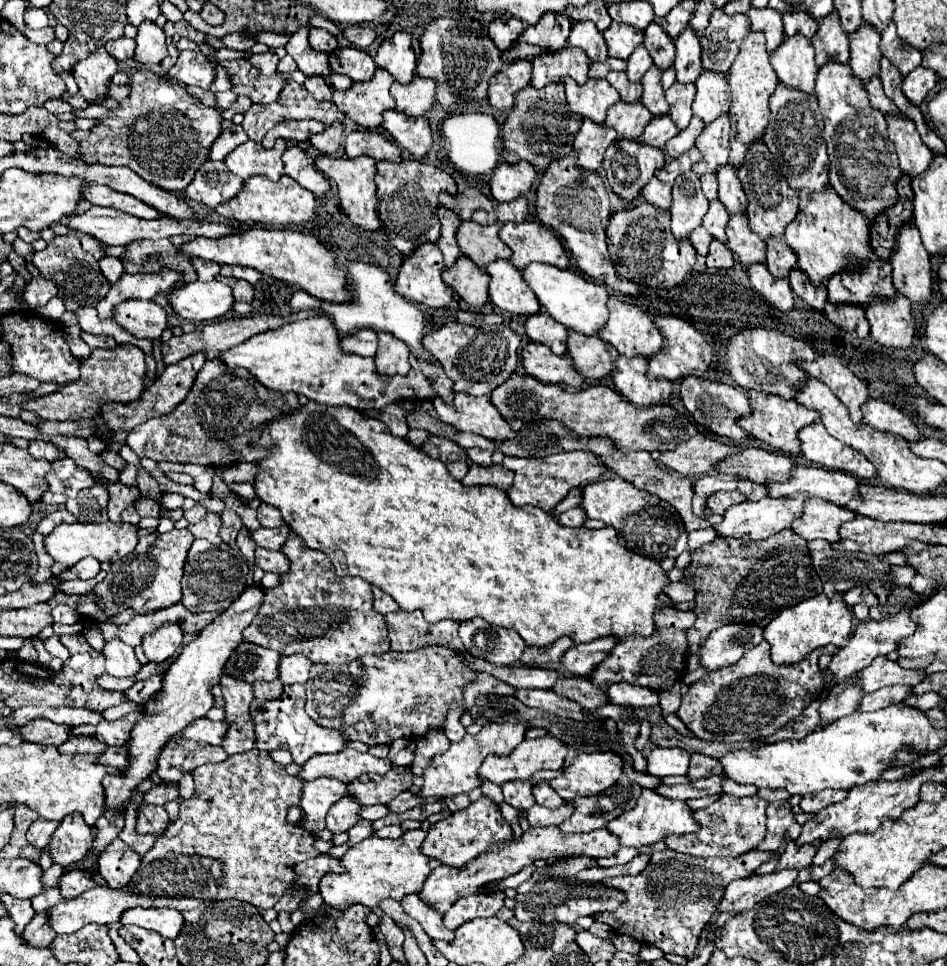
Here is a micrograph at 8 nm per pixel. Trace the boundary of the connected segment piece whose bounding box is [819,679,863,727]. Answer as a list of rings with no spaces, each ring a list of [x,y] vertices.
[[[849,679],[845,683],[839,683],[837,687],[833,687],[829,691],[827,699],[821,701],[821,705],[819,705],[821,727],[831,725],[833,721],[855,713],[857,701],[861,701],[861,697],[863,695],[861,695],[861,691],[857,691],[857,687],[849,687]]]

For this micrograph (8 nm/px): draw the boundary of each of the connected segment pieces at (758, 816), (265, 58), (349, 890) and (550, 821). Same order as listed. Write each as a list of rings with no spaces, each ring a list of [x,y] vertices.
[[[723,795],[709,807],[693,811],[693,819],[699,823],[695,835],[667,835],[663,843],[671,851],[689,853],[693,857],[737,857],[753,851],[765,839],[765,809],[767,801],[759,797]]]
[[[271,51],[259,53],[259,55],[249,55],[247,59],[249,59],[257,69],[261,69],[263,73],[275,73],[275,71],[277,71],[277,61],[279,61],[279,57],[277,57],[275,53],[271,53]]]
[[[413,829],[405,831],[401,839],[379,839],[371,837],[357,847],[351,847],[339,861],[345,867],[343,873],[325,873],[319,883],[319,893],[325,901],[325,905],[337,909],[337,911],[347,911],[351,905],[365,905],[369,909],[377,907],[383,899],[391,897],[401,901],[409,893],[421,891],[421,883],[425,883],[425,877],[429,875],[429,857],[425,857],[419,847],[421,841],[425,839],[425,831]]]
[[[565,803],[563,807],[559,809],[545,809],[541,805],[533,805],[529,811],[527,811],[527,821],[531,827],[547,827],[547,825],[559,825],[563,823],[565,819],[569,819],[569,815],[573,813],[573,805],[571,803]]]

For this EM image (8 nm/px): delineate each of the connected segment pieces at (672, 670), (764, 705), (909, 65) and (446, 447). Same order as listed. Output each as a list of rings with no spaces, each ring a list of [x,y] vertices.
[[[663,607],[655,615],[657,631],[649,639],[641,639],[633,635],[633,639],[621,639],[609,657],[597,665],[597,669],[589,675],[589,681],[607,691],[609,685],[625,681],[631,685],[641,685],[651,691],[665,691],[673,687],[685,669],[685,651],[687,651],[687,641],[685,641],[685,631],[693,627],[695,623],[695,613],[693,611],[681,611],[675,607]]]
[[[761,641],[757,647],[749,649],[733,667],[723,667],[721,671],[711,671],[697,679],[687,695],[681,697],[681,707],[677,711],[679,719],[687,725],[691,733],[695,733],[703,741],[723,741],[723,743],[739,743],[753,741],[761,735],[771,735],[787,725],[789,719],[795,719],[803,713],[803,709],[813,701],[813,695],[821,689],[821,673],[817,667],[817,659],[823,653],[837,653],[837,647],[825,647],[825,651],[813,651],[809,657],[801,659],[801,663],[793,663],[791,667],[777,667],[769,659],[769,643]]]
[[[893,23],[883,31],[881,35],[881,53],[883,57],[887,57],[897,69],[899,73],[905,77],[909,75],[915,67],[921,65],[921,51],[909,47],[897,33]]]
[[[429,437],[423,445],[421,445],[421,451],[427,453],[429,457],[433,459],[439,459],[447,465],[449,473],[455,477],[455,479],[463,479],[467,469],[469,469],[469,463],[467,463],[467,453],[463,447],[459,447],[455,441],[449,441],[445,437]]]

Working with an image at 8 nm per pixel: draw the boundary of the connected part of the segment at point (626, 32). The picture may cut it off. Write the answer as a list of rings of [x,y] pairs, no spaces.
[[[611,23],[611,27],[603,31],[603,37],[609,47],[609,57],[615,59],[629,59],[633,49],[643,43],[643,31],[623,23]]]

